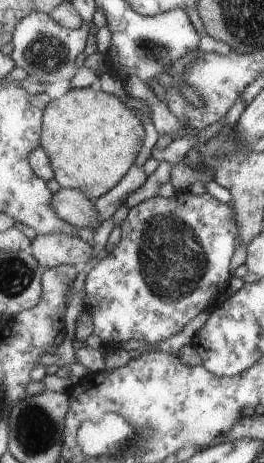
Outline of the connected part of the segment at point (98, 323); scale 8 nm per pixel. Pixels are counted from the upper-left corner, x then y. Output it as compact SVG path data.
M177 191L172 197L156 196L147 199L130 209L127 218L120 224L122 233L119 244L105 258L95 265L89 271L85 280L85 300L86 310L91 315L93 325L93 334L100 338L102 344L109 347L110 351L117 351L124 348L129 341L146 341L148 343L160 343L164 339L170 339L176 333L180 333L184 326L191 320L205 313L211 306L215 307L221 300L222 296L230 289L230 281L232 281L232 257L238 249L238 227L236 227L236 213L229 203L215 200L208 193L200 197L192 197L190 191Z

